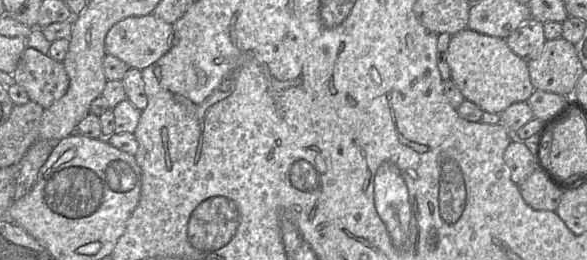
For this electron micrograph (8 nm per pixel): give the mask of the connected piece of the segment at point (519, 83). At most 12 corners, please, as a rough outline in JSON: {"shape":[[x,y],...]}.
{"shape":[[470,28],[451,37],[451,78],[484,112],[535,88],[506,39]]}

